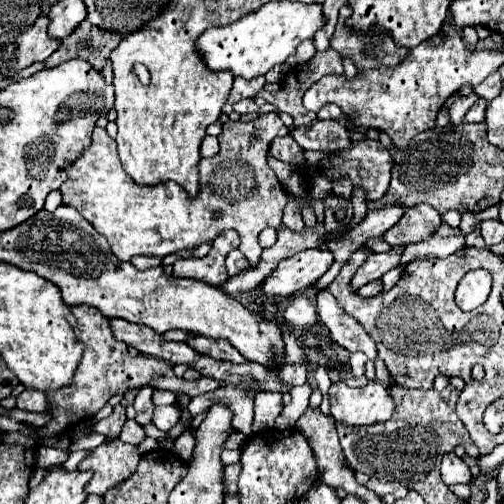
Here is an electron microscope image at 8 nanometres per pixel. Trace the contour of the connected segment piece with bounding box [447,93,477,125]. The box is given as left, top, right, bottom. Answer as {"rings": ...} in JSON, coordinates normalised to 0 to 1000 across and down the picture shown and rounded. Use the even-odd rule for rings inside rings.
{"rings":[[[935,185],[935,188],[927,188],[927,192],[915,192],[911,200],[903,200],[895,212],[891,212],[891,236],[895,236],[895,248],[911,248],[911,244],[919,244],[919,236],[923,236],[923,224],[931,220],[931,212],[938,208],[946,200],[946,188],[942,185]]]}

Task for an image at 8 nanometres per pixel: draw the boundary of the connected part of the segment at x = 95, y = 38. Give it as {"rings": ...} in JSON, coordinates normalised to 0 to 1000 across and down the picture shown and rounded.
{"rings":[[[165,42],[133,77],[125,77],[117,97],[89,121],[89,129],[109,133],[137,117],[173,117],[192,141],[204,141],[236,81],[236,65],[196,62],[196,54],[181,54],[181,46]]]}

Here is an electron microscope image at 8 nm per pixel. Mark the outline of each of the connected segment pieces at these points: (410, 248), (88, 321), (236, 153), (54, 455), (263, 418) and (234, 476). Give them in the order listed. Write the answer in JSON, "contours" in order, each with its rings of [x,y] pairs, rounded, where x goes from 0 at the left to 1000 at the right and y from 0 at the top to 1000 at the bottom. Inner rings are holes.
{"contours":[[[[875,446],[875,454],[863,462],[859,474],[835,478],[827,486],[808,486],[800,494],[796,522],[808,526],[831,510],[887,510],[911,498],[911,490],[919,490],[919,458],[911,450],[899,454],[899,450]]],[[[173,605],[141,609],[141,621],[153,633],[157,673],[169,685],[165,712],[161,712],[157,728],[149,732],[141,764],[109,772],[109,776],[89,776],[93,800],[105,804],[93,815],[93,819],[101,819],[101,835],[93,835],[85,847],[65,847],[65,843],[50,839],[50,847],[69,851],[77,867],[109,867],[109,863],[117,867],[117,863],[133,859],[137,851],[145,851],[149,843],[157,843],[161,835],[188,827],[224,784],[244,784],[256,772],[272,772],[284,764],[300,764],[308,772],[335,772],[343,780],[371,780],[379,788],[399,784],[407,776],[427,776],[435,768],[435,760],[427,760],[427,752],[415,752],[415,748],[399,748],[391,756],[355,752],[343,740],[343,728],[323,712],[308,712],[296,704],[260,708],[252,700],[252,685],[220,669],[220,653],[212,645],[216,633],[204,629],[196,617],[188,617],[188,609],[173,609]]],[[[518,224],[502,240],[450,240],[442,248],[442,260],[435,268],[438,300],[427,312],[403,312],[395,319],[395,383],[387,395],[375,395],[371,379],[355,371],[351,363],[319,363],[312,371],[284,371],[272,367],[240,331],[240,319],[232,312],[232,284],[224,272],[216,272],[208,252],[188,252],[185,260],[185,284],[169,304],[145,323],[137,335],[137,355],[117,371],[125,387],[125,407],[149,411],[200,466],[212,470],[216,490],[224,506],[240,518],[256,518],[264,506],[288,506],[288,510],[327,510],[335,502],[351,498],[375,498],[403,482],[427,478],[427,466],[446,454],[462,454],[474,462],[478,502],[494,514],[498,526],[514,518],[520,492],[510,478],[514,462],[526,450],[554,450],[562,415],[573,403],[573,387],[562,379],[550,347],[530,327],[530,296],[542,272],[565,268],[565,256],[573,256],[550,224]],[[498,264],[510,264],[510,276],[494,276]],[[482,391],[494,391],[498,407],[462,407],[458,399],[478,399]],[[427,419],[438,419],[435,431],[427,431]]],[[[91,887],[87,893],[75,895],[69,923],[73,929],[95,929],[105,923],[121,925],[133,915],[137,901],[135,893]]],[[[518,776],[506,784],[506,831],[502,831],[502,855],[534,855],[542,851],[542,839],[550,823],[562,812],[558,780],[538,780],[538,776]]],[[[474,919],[446,927],[446,966],[450,966],[450,978],[454,978],[454,982],[470,982],[474,935],[478,935],[478,923],[474,923]]]]}

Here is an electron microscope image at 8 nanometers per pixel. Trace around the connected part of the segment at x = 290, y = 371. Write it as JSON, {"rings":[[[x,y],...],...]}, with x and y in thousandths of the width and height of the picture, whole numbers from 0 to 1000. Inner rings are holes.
{"rings":[[[593,716],[593,720],[569,720],[554,736],[562,760],[573,764],[605,764],[609,760],[609,736],[613,736],[613,716]]]}

